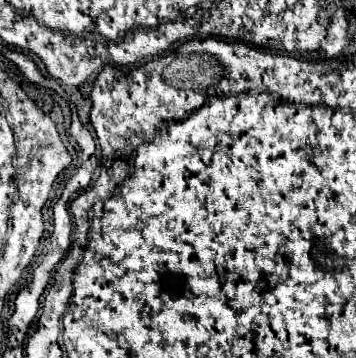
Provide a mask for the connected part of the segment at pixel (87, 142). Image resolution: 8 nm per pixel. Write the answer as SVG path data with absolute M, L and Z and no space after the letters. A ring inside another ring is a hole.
M70 104L70 110L72 112L70 134L72 134L72 138L78 142L78 146L82 148L82 154L88 156L88 158L92 158L94 152L96 152L96 142L94 142L92 134L88 132L88 128L84 128L84 124L80 122L75 105Z

